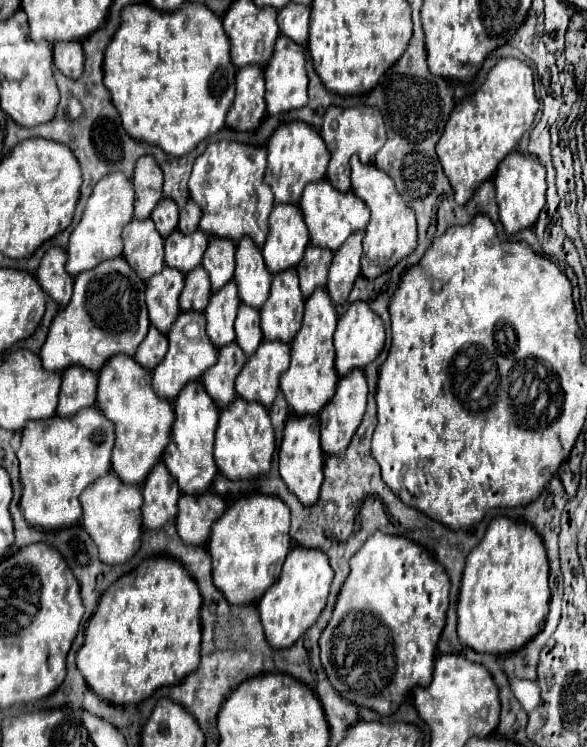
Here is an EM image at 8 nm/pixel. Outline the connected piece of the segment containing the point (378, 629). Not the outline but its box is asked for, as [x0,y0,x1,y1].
[319,532,451,716]

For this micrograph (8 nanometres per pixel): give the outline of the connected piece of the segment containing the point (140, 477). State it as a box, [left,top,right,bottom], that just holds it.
[97,356,173,486]

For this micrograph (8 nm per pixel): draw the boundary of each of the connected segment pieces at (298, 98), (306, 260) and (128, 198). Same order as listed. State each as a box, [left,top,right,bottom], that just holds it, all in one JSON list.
[[265,36,307,116],[295,246,333,298],[67,172,135,276]]

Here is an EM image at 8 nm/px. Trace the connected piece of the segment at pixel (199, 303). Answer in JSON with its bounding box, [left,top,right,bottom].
[179,266,211,312]

